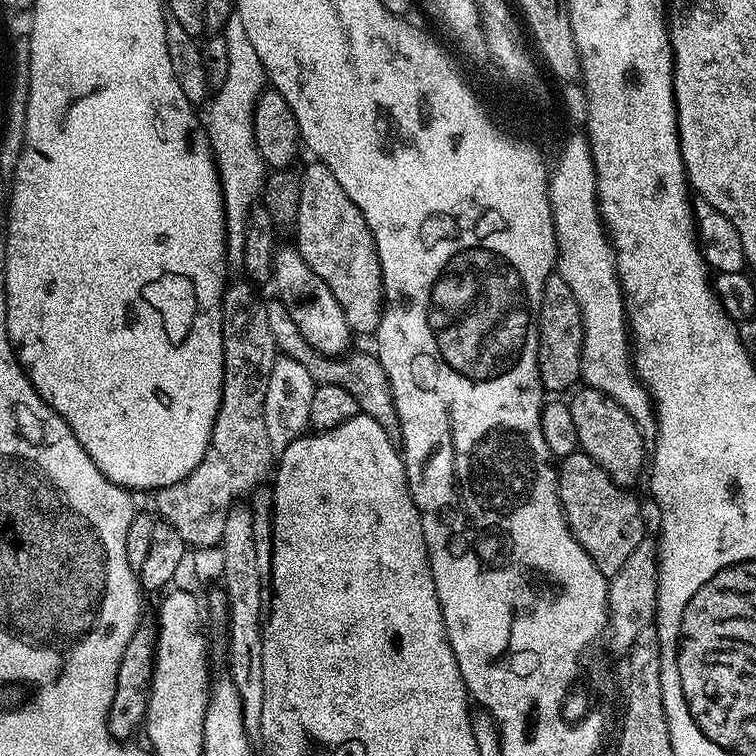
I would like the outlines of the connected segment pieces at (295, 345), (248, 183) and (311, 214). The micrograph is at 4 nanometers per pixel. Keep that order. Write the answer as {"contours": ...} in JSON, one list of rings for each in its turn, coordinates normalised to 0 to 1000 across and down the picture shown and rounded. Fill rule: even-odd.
{"contours":[[[[369,394],[356,396],[352,402],[352,421],[357,426],[357,442],[362,442],[362,452],[372,467],[382,471],[388,483],[399,485],[410,493],[418,508],[452,511],[468,521],[480,549],[495,553],[513,570],[515,574],[525,570],[524,540],[519,536],[519,517],[516,505],[511,500],[511,489],[505,489],[505,479],[491,464],[471,466],[454,471],[427,471],[405,447],[399,447],[399,437],[394,437],[389,421],[384,421],[384,410],[373,405]]],[[[308,19],[294,44],[299,67],[304,71],[304,93],[279,128],[280,144],[272,153],[272,173],[286,210],[286,229],[291,233],[291,250],[296,258],[296,298],[299,299],[299,336],[307,352],[320,351],[320,329],[325,325],[325,304],[335,275],[347,259],[352,218],[341,204],[336,188],[336,151],[339,132],[349,123],[352,102],[347,77],[341,77],[336,60],[320,34],[320,24]]],[[[413,214],[403,228],[396,229],[399,262],[394,267],[394,288],[389,298],[392,317],[389,327],[399,336],[405,352],[437,378],[437,389],[447,394],[447,405],[452,405],[452,415],[458,415],[458,426],[467,440],[491,446],[500,437],[503,422],[508,414],[508,380],[505,378],[505,352],[500,347],[500,331],[495,320],[495,310],[489,310],[489,299],[484,299],[484,288],[479,288],[479,278],[458,262],[458,251],[447,246],[447,235],[429,217]]]]}

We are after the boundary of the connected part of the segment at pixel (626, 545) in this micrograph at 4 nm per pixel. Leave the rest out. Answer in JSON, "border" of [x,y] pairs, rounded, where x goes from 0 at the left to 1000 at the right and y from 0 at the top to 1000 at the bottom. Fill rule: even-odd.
{"border":[[[766,595],[745,604],[735,619],[735,647],[749,690],[759,712],[780,733],[786,749],[798,762],[808,765],[823,754],[828,738],[854,713],[852,677],[837,652],[819,646],[784,608]]]}

